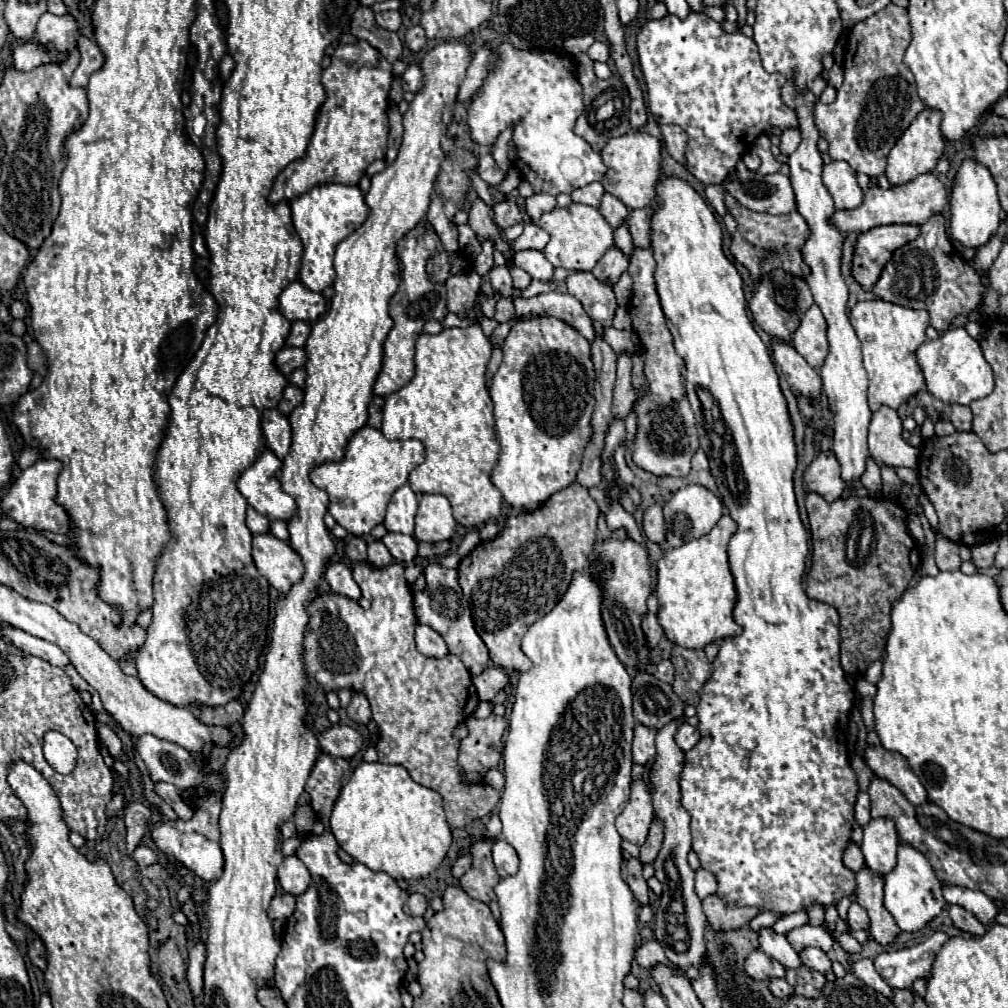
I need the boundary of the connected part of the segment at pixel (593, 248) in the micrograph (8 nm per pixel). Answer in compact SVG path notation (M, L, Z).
M573 203L565 209L557 207L555 211L541 215L541 219L535 221L535 223L551 235L543 253L553 267L575 269L575 271L591 271L597 265L597 261L605 255L605 249L613 247L611 225L605 221L605 217L599 213L599 209L593 209L589 205Z

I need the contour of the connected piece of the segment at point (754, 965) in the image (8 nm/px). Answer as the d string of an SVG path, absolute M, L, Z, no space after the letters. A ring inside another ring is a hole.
M761 949L753 951L745 961L745 971L753 979L769 979L769 977L785 977L785 967L779 961L773 961Z

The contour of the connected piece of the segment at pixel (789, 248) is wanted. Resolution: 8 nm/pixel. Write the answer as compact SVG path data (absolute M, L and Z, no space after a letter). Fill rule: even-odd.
M725 195L725 205L733 213L733 217L737 219L737 229L739 229L733 235L731 253L739 263L743 263L751 271L753 281L759 281L759 277L763 273L769 273L775 267L781 267L797 277L805 277L809 273L809 269L805 267L805 263L801 259L801 251L799 251L803 241L809 235L809 227L797 211L787 213L787 215L779 215L779 217L769 215L769 213L755 213L755 211L741 207L731 195Z

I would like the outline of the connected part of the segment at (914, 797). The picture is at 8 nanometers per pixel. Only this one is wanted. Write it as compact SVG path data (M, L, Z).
M864 697L861 704L862 718L865 719L867 729L867 749L865 749L865 763L867 767L881 779L895 785L913 805L927 803L927 793L923 785L919 783L917 775L909 769L905 757L901 753L887 751L877 733L874 731L873 701L870 697Z

